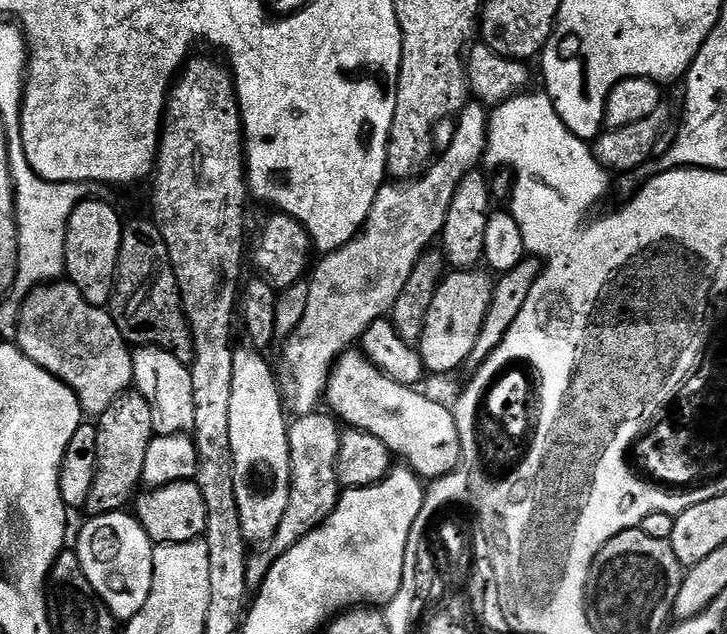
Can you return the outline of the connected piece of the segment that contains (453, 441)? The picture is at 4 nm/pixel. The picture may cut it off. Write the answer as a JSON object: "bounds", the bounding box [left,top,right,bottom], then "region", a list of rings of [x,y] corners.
{"bounds":[326,350,459,482],"region":[[[347,350],[340,353],[331,372],[328,373],[328,385],[326,387],[326,404],[329,404],[331,415],[337,421],[348,423],[349,429],[360,428],[363,432],[374,434],[383,442],[388,451],[400,456],[405,465],[411,468],[421,481],[436,482],[448,473],[455,470],[459,462],[459,436],[458,426],[455,424],[455,414],[451,407],[439,404],[428,396],[423,396],[416,388],[407,388],[394,378],[390,378],[384,372],[379,372],[369,362],[367,356],[360,350]]]}

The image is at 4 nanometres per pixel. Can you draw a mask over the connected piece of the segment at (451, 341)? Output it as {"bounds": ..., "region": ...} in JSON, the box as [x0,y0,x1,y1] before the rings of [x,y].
{"bounds":[418,270,494,373],"region":[[[452,270],[441,280],[430,314],[426,314],[426,330],[422,330],[418,345],[429,373],[452,372],[468,364],[468,355],[474,350],[474,342],[478,342],[482,322],[486,322],[486,310],[492,301],[494,287],[493,277],[487,271],[480,271]]]}

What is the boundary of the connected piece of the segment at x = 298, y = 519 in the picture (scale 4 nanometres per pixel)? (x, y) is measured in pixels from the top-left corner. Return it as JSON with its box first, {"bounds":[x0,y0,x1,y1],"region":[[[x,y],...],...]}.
{"bounds":[246,410,342,589],"region":[[[317,410],[309,416],[298,416],[291,421],[288,429],[290,444],[290,470],[292,471],[292,489],[290,502],[286,506],[286,514],[282,514],[282,522],[278,526],[274,538],[269,540],[266,550],[261,556],[249,555],[246,582],[249,589],[259,589],[260,583],[266,578],[270,566],[290,546],[294,546],[306,534],[319,528],[336,508],[336,501],[340,498],[342,485],[336,478],[336,459],[340,445],[341,429],[331,415]]]}

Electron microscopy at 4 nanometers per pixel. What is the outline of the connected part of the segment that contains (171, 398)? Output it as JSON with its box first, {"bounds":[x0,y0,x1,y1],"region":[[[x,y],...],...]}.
{"bounds":[132,346,194,436],"region":[[[140,346],[132,352],[132,379],[135,391],[141,392],[152,407],[152,431],[157,436],[182,436],[194,426],[194,382],[189,365],[178,362],[174,354],[161,348]]]}

